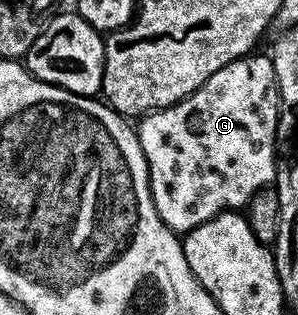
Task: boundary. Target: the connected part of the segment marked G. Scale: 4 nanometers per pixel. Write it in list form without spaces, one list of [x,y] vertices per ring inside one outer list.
[[[245,55],[237,59],[237,61],[231,61],[226,67],[214,71],[214,75],[210,75],[210,79],[206,79],[206,83],[202,83],[202,87],[198,87],[189,97],[184,97],[177,105],[171,105],[165,109],[157,109],[155,113],[149,113],[139,118],[138,124],[135,126],[135,131],[142,147],[142,155],[146,155],[154,207],[158,211],[162,223],[166,227],[173,229],[177,235],[189,233],[191,229],[206,223],[206,219],[214,219],[214,215],[219,213],[243,210],[247,206],[248,200],[259,189],[269,188],[276,180],[276,170],[278,168],[278,160],[276,161],[276,124],[280,121],[280,113],[282,114],[280,87],[276,84],[274,63],[271,56],[256,56]]]

